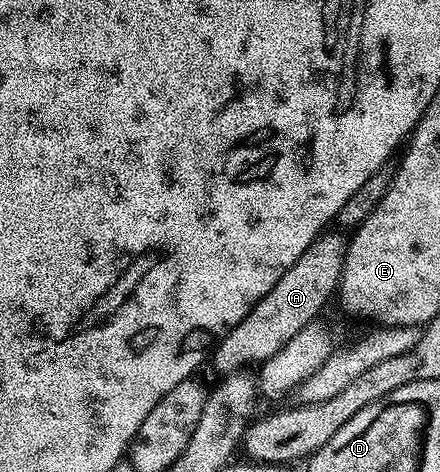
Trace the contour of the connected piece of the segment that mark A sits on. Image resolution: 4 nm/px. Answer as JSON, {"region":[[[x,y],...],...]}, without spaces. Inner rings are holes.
{"region":[[[325,231],[316,237],[314,243],[310,243],[310,247],[298,255],[298,263],[294,263],[294,267],[290,267],[290,271],[286,271],[278,283],[274,283],[267,295],[249,311],[246,319],[242,319],[238,327],[231,329],[222,338],[210,357],[211,364],[216,364],[220,375],[235,373],[254,361],[262,363],[270,359],[282,351],[282,347],[286,347],[286,343],[290,343],[290,339],[294,339],[294,335],[298,335],[306,323],[317,320],[323,314],[320,312],[324,304],[331,297],[333,300],[339,290],[349,242],[347,236],[332,232]]]}

